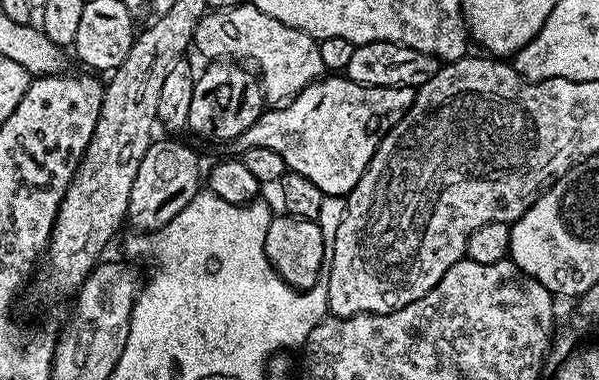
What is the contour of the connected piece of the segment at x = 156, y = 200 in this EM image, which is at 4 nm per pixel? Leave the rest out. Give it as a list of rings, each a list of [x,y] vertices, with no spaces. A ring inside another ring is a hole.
[[[151,141],[148,152],[144,152],[144,160],[140,160],[140,169],[136,172],[136,180],[132,180],[132,192],[126,213],[126,222],[128,226],[131,226],[129,229],[134,232],[153,232],[164,228],[164,224],[172,221],[199,193],[200,174],[198,178],[197,152],[182,142]]]

